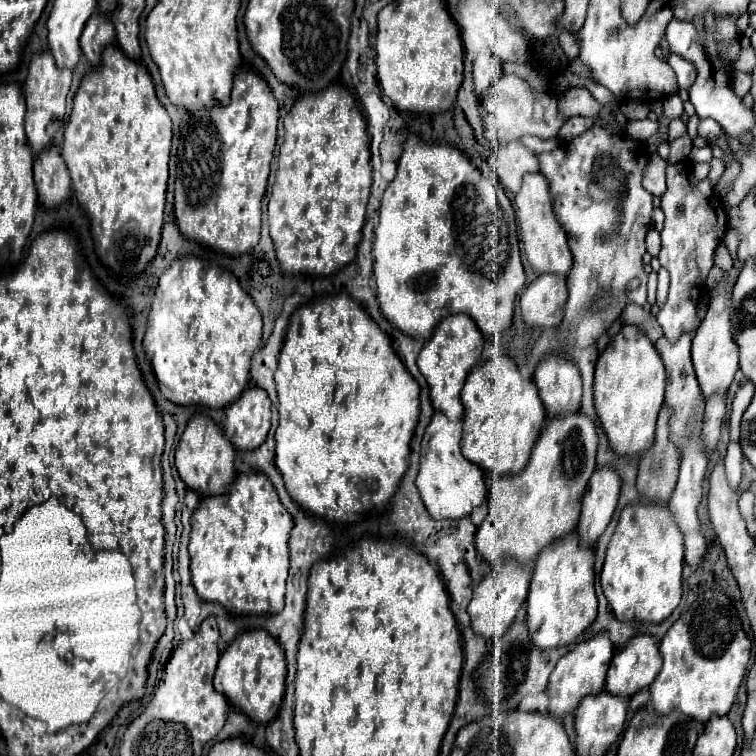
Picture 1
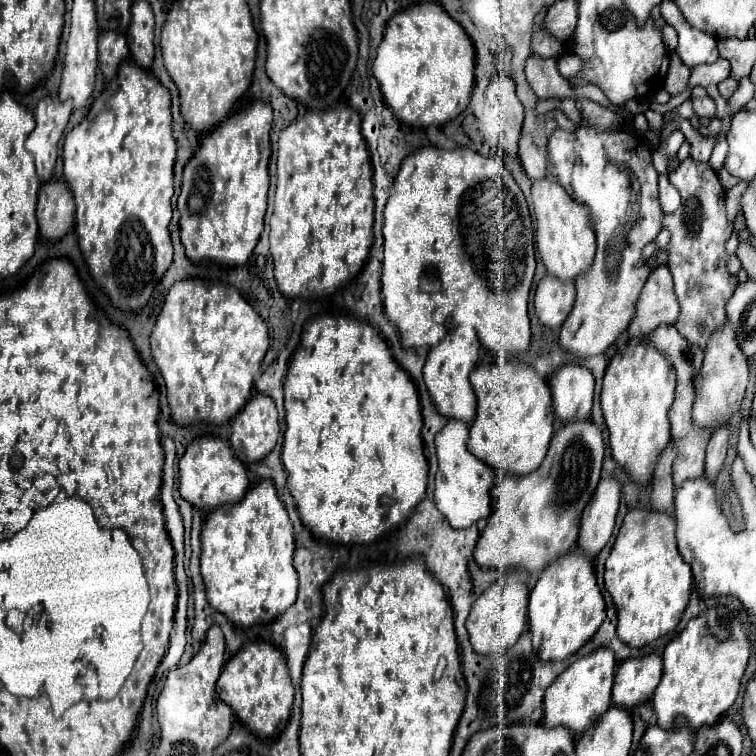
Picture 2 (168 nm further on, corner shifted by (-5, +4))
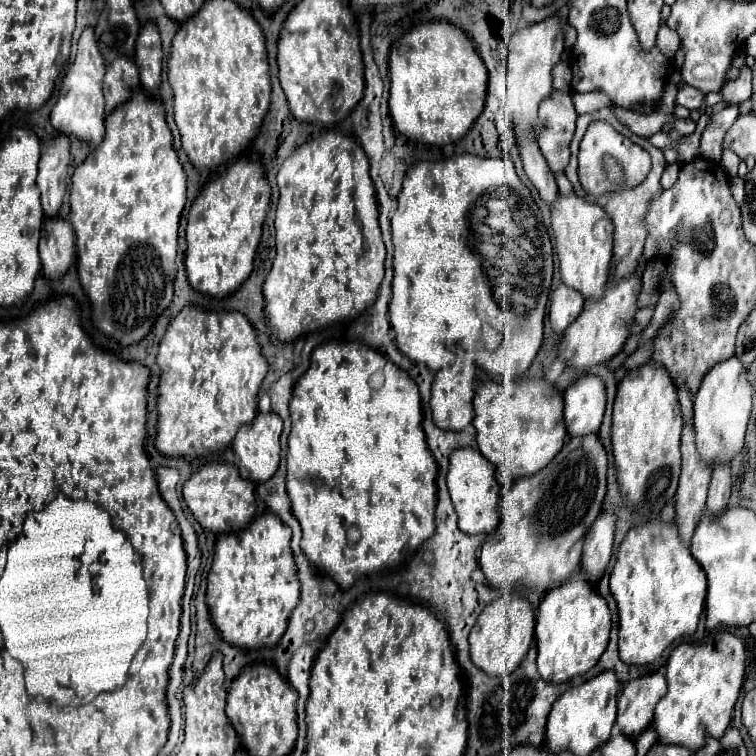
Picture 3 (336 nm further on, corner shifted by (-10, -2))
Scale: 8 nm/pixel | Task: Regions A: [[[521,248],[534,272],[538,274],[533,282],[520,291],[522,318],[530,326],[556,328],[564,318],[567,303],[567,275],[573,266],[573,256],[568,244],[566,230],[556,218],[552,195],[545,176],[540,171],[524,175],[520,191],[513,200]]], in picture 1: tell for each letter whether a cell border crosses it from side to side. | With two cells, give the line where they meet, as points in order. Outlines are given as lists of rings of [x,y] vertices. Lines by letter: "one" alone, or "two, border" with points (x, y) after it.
A: two, border (539, 275), (547, 272), (563, 273), (566, 275)

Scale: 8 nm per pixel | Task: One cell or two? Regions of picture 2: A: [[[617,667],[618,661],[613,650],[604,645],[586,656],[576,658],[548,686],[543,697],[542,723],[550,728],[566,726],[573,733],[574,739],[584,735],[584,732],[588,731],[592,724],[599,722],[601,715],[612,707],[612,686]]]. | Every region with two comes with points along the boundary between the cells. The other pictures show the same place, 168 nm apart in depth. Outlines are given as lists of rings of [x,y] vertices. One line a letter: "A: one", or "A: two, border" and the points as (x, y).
A: one

